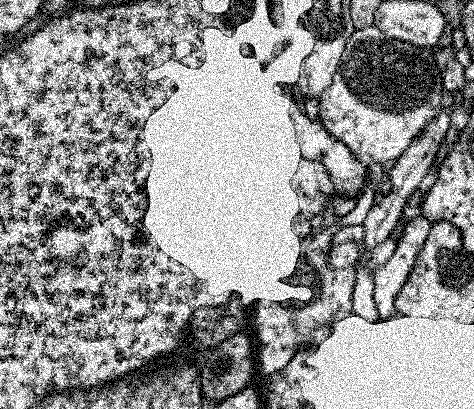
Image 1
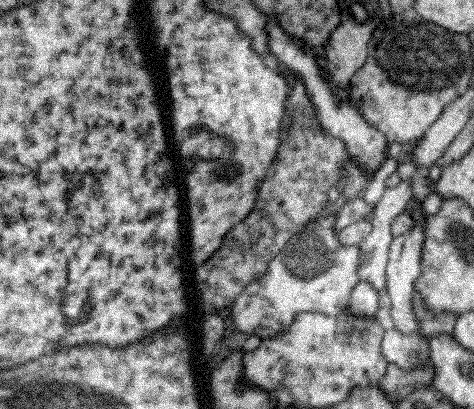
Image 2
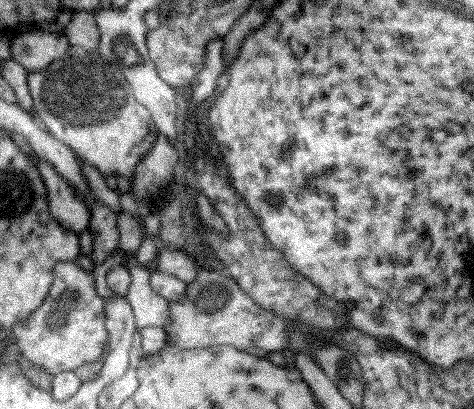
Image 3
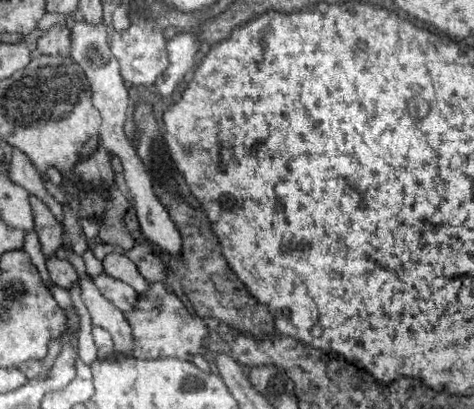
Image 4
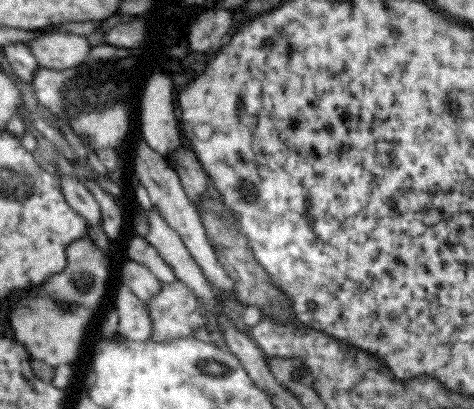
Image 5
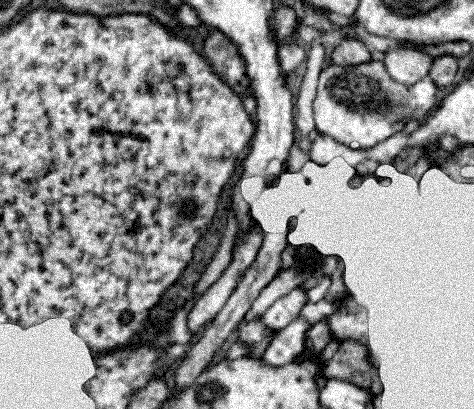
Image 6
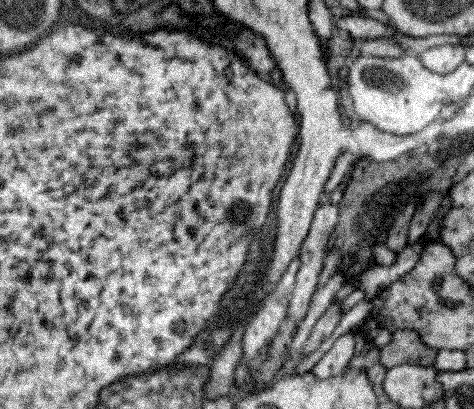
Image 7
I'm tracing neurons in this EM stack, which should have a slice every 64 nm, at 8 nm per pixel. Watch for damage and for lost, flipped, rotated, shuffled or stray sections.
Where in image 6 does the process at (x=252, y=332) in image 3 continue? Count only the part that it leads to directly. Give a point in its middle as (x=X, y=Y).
(x=255, y=334)

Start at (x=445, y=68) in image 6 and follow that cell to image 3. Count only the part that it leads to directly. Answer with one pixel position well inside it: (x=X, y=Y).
(x=15, y=75)

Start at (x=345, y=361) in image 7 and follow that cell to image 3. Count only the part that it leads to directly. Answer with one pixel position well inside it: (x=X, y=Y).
(x=151, y=311)

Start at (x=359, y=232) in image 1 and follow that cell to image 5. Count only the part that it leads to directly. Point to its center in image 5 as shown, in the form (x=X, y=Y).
(x=138, y=249)

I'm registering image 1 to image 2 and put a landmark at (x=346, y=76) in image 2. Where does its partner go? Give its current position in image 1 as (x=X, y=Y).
(x=315, y=98)

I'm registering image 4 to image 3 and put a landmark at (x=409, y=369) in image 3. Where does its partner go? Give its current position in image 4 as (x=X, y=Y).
(x=353, y=381)

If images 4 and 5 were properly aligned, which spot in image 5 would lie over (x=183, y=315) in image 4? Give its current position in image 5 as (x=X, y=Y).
(x=201, y=301)

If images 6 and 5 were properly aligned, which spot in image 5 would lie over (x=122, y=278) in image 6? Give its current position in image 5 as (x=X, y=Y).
(x=318, y=271)

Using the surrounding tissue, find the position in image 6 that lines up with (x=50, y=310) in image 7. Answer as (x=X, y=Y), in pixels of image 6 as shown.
(x=2, y=295)

